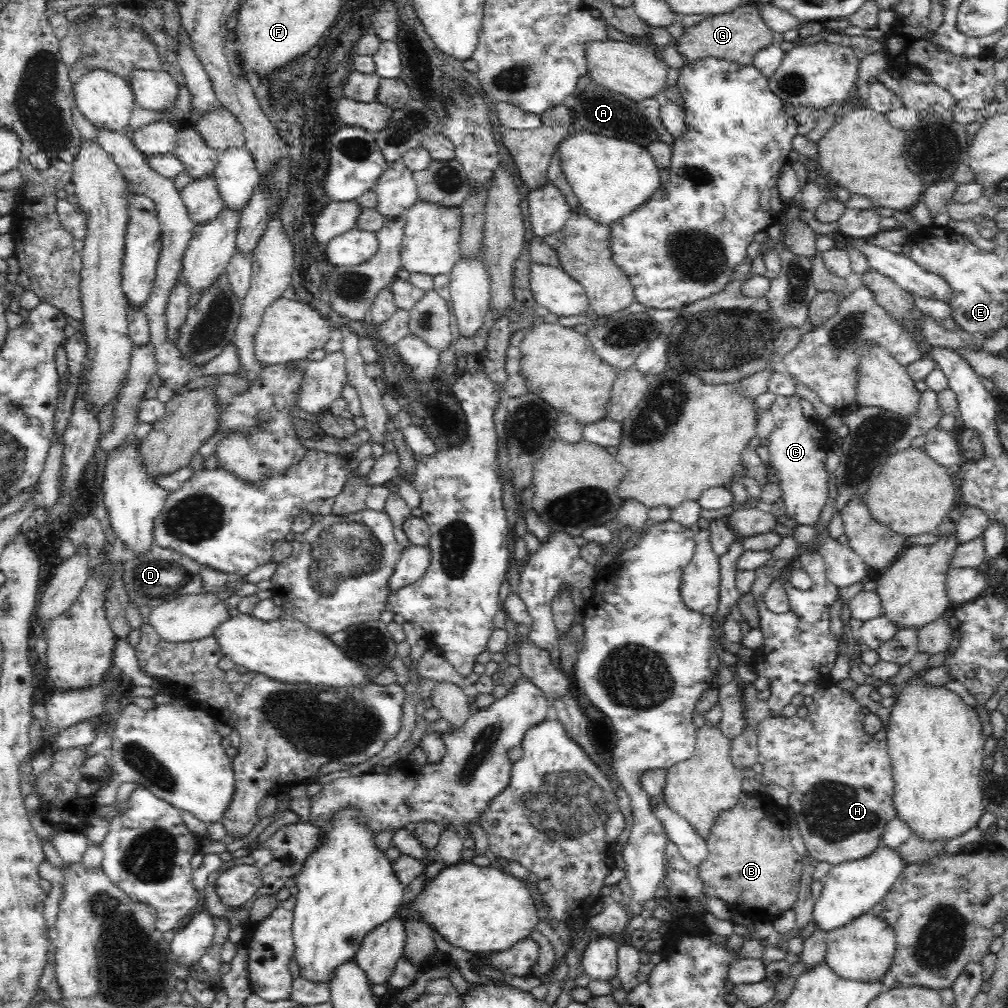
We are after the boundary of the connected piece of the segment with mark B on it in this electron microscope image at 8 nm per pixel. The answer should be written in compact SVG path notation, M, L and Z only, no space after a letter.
M742 792L738 802L728 810L716 814L712 830L708 834L708 854L704 862L697 867L699 878L703 883L704 896L717 896L728 903L734 914L740 914L756 921L773 922L786 910L790 910L798 900L800 881L804 863L803 858L794 851L788 835L789 821L786 811L779 809L776 803L765 793Z

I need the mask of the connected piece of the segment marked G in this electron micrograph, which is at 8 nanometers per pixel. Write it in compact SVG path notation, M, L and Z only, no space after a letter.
M755 3L736 7L731 13L706 16L697 25L685 30L677 41L677 50L687 62L712 57L752 65L756 53L774 43L772 30L761 17L761 8Z

